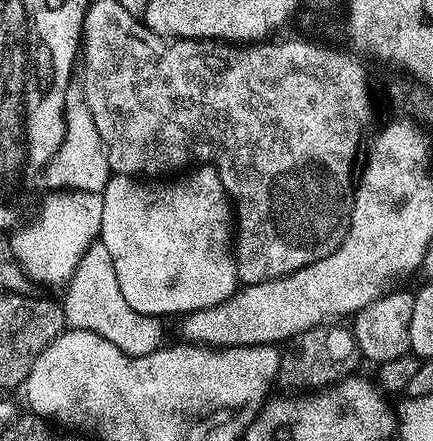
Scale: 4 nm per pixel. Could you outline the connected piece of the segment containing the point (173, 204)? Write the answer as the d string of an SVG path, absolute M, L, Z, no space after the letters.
M196 166L187 174L173 179L171 182L145 182L143 179L134 176L113 174L108 177L108 184L105 186L102 195L104 197L102 224L98 240L99 243L106 246L106 250L110 250L110 258L114 258L114 274L118 274L118 286L122 290L122 298L126 298L126 302L135 312L157 318L176 315L176 317L179 317L181 314L218 306L223 300L230 298L233 292L237 291L238 281L236 279L236 258L234 255L234 209L215 168Z

